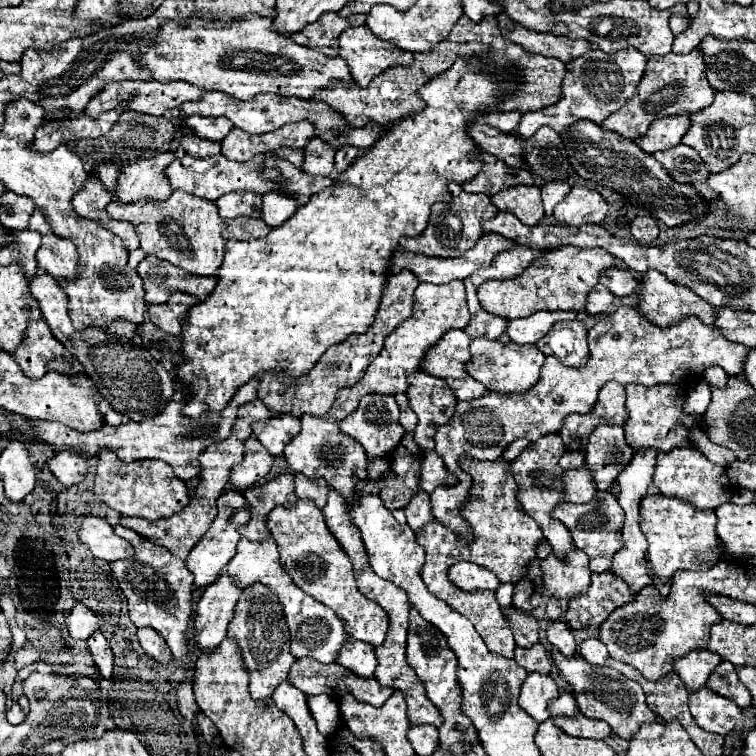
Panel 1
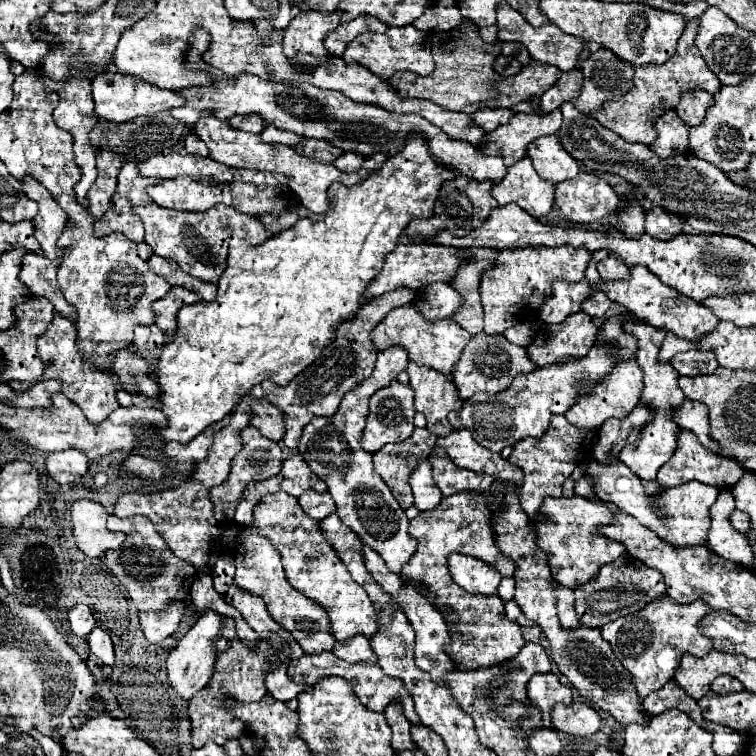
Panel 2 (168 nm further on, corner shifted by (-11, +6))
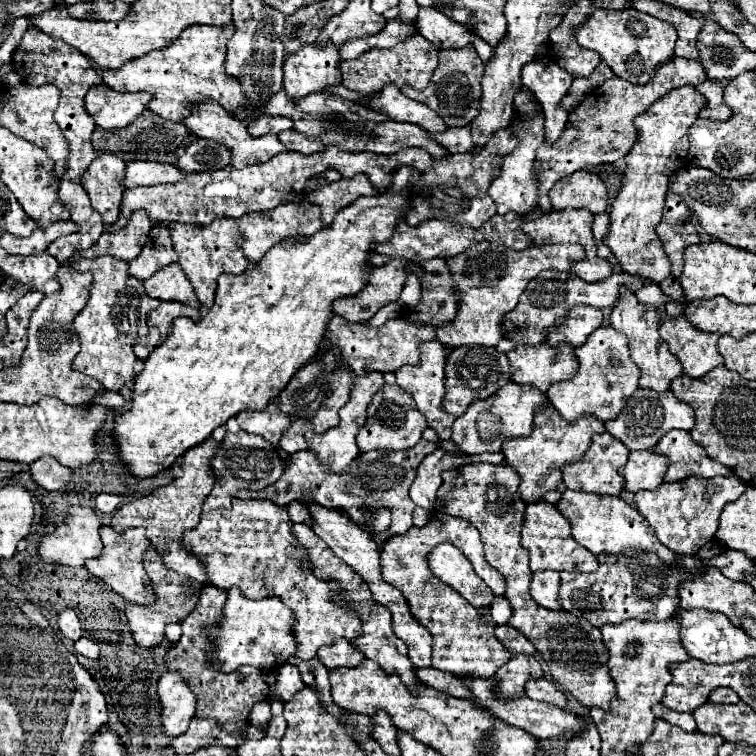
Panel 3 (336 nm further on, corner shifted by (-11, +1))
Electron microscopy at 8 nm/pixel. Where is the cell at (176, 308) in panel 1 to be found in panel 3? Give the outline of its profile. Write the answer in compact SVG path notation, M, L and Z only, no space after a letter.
M161 303L157 309L147 313L147 325L159 329L159 333L165 337L171 333L171 323L175 317L191 317L191 319L199 319L199 309L187 307L183 303Z

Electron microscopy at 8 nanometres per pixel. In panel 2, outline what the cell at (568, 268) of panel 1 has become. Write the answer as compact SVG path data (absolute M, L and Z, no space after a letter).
M557 246L557 248L517 248L501 250L495 256L491 270L483 272L479 282L479 294L483 304L483 332L503 334L507 328L519 324L535 306L541 306L545 296L551 292L555 278L567 278L567 282L583 280L583 272L591 260L591 252L581 246Z

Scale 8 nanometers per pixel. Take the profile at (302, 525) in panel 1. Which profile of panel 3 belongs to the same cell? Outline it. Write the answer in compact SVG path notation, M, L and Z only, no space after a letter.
M233 499L231 509L215 509L201 515L195 529L185 531L183 545L199 555L209 571L209 583L219 589L239 587L249 599L263 599L277 595L287 607L295 611L295 639L299 643L297 657L309 661L317 649L335 643L335 639L357 639L361 631L361 619L357 611L351 611L347 603L333 599L339 585L335 579L319 579L307 563L307 555L291 531L293 523L287 515L287 507L279 507L269 499Z

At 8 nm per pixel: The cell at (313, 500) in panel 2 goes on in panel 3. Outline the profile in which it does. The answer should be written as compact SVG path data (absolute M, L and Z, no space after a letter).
M291 501L287 509L289 509L289 515L291 515L293 523L305 523L305 525L311 527L311 515L307 515L307 507L303 507L303 503Z

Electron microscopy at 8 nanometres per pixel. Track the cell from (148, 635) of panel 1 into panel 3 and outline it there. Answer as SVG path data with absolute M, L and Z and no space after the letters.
M149 547L147 553L145 553L145 571L151 577L151 585L157 593L157 603L147 605L147 607L129 603L125 607L125 615L127 615L127 621L129 621L131 633L135 637L135 643L141 645L141 647L157 647L165 639L165 625L173 623L173 621L183 621L195 609L203 585L167 569L163 565L159 553L155 551L155 547Z

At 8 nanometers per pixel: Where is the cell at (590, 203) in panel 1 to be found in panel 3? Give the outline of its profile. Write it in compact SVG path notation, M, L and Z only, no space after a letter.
M575 171L559 179L549 191L551 207L555 211L563 211L567 207L589 209L591 213L603 213L609 207L609 195L605 183L587 171Z

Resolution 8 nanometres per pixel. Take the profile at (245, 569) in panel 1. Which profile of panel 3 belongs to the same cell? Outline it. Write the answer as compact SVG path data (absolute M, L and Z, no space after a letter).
M229 589L227 591L227 603L223 607L223 619L219 623L219 629L213 635L213 665L219 667L221 671L235 671L239 665L251 665L251 667L257 667L257 669L271 669L271 663L273 665L283 665L285 659L289 655L295 653L295 635L291 635L291 623L295 621L295 613L281 601L281 599L275 599L273 595L267 597L267 599L259 599L259 601L253 601L253 599L247 599L243 597L243 593L239 589Z

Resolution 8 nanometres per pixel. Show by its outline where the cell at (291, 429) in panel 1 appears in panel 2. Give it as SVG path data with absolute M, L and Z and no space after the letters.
M255 398L251 402L251 418L249 418L249 424L255 426L265 438L269 440L275 440L279 442L285 434L285 426L283 426L283 414L281 410L267 402L265 398Z

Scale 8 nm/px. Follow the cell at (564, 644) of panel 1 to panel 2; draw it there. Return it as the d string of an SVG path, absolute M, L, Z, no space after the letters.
M555 582L555 600L557 600L557 616L559 616L561 626L563 628L573 628L579 622L579 618L575 614L573 590Z

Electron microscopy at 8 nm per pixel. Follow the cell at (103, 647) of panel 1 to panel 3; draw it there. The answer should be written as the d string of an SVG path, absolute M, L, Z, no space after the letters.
M81 637L81 639L75 643L75 649L77 649L77 653L81 653L81 655L93 659L93 661L99 659L99 645L97 645L95 641L87 639L87 637Z

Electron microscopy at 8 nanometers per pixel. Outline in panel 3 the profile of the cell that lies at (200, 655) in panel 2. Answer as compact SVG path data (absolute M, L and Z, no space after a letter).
M167 671L159 679L157 685L159 701L163 707L163 731L171 737L177 737L185 733L191 717L195 715L195 693L187 683L183 683L183 677L177 671Z

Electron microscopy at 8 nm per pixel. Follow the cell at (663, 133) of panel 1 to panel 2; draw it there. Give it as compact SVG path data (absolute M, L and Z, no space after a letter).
M695 88L681 94L681 100L675 110L687 126L697 126L699 122L703 122L709 106L713 106L713 96L701 88Z

